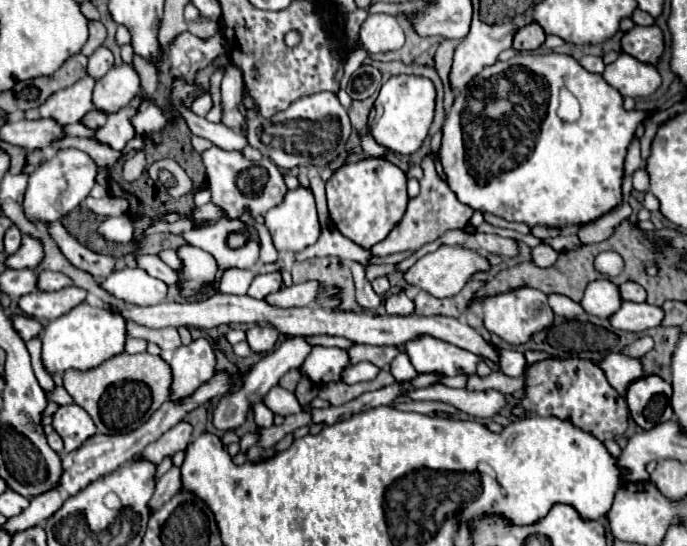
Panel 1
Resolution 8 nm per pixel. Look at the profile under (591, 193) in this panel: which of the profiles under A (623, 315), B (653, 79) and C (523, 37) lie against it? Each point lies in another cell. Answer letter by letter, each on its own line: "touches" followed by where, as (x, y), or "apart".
A: apart
B: touches (612, 86)
C: touches (526, 51)

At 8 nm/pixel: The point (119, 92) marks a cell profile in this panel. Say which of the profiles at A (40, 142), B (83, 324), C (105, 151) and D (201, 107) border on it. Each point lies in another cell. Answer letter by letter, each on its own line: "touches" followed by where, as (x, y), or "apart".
A: apart
B: apart
C: apart
D: apart

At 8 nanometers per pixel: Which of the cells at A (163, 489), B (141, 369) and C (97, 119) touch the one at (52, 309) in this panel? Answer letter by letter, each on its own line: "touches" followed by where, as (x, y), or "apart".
A: apart
B: apart
C: apart

